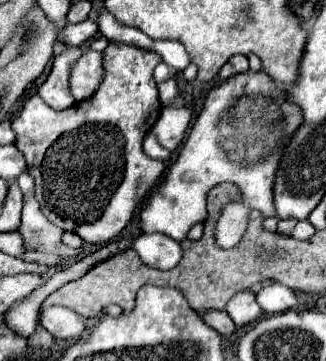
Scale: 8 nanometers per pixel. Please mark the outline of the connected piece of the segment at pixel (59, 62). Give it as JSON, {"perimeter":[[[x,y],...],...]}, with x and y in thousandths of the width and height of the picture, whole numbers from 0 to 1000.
{"perimeter":[[[209,127],[209,139],[184,155],[166,155],[166,172],[160,172],[160,194],[141,216],[141,227],[117,244],[117,260],[129,266],[129,277],[166,299],[166,305],[196,305],[196,299],[215,299],[227,294],[227,271],[215,260],[215,233],[209,233],[209,216],[215,216],[215,199],[221,199],[221,183],[227,172],[245,161],[245,133],[233,127]]]}

